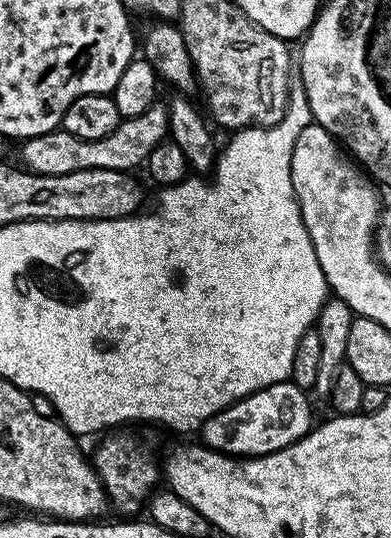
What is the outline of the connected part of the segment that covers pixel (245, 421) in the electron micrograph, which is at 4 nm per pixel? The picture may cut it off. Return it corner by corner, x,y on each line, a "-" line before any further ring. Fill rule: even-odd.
289,381
267,387
265,391
253,391
251,395
245,395
231,407
225,407
210,418
204,428
205,434
210,434
209,446
235,457
268,455
279,451
292,440
300,439
306,434
307,424
302,424
302,418
310,411
310,403
306,399
309,399
307,392
301,391
-
277,423
282,423
283,433
290,436
282,435
279,439
270,439
270,427

